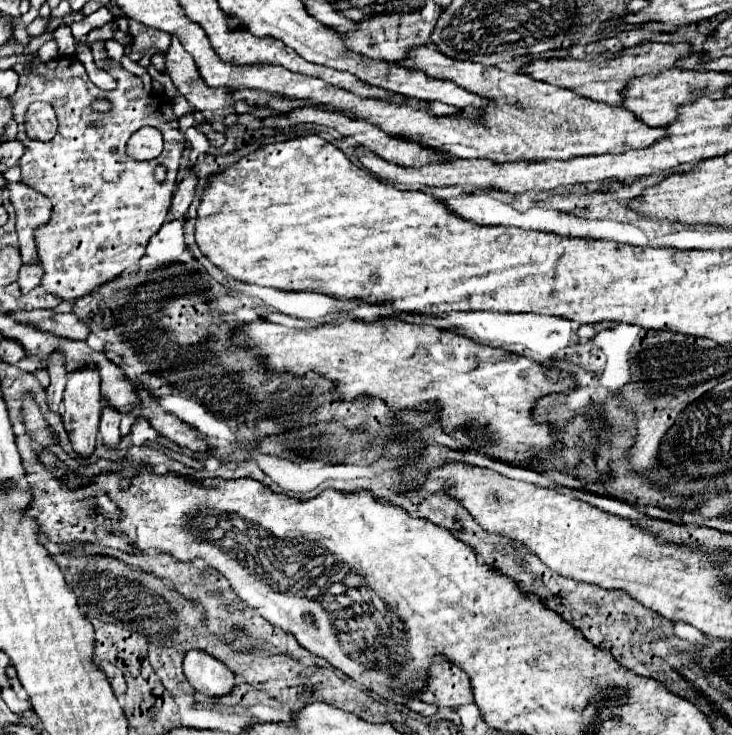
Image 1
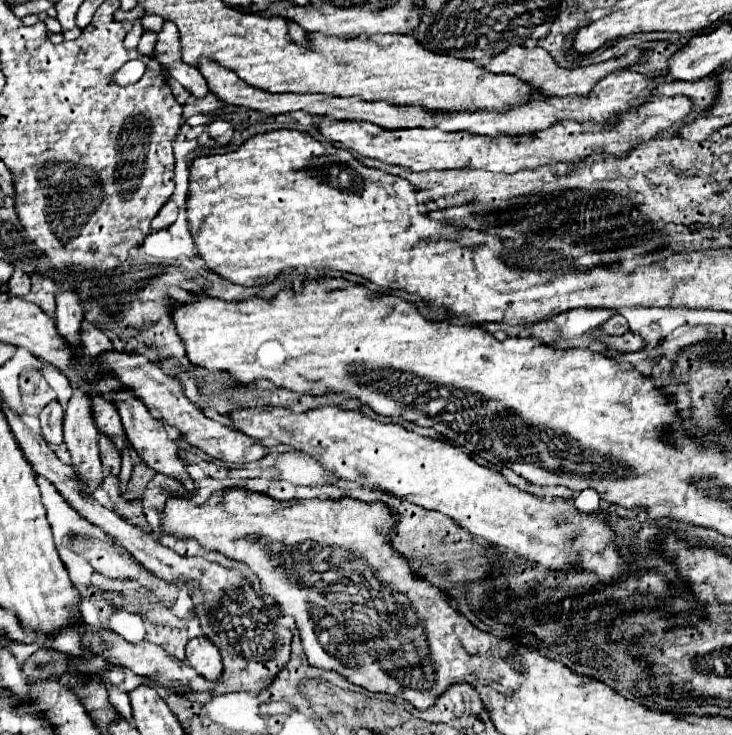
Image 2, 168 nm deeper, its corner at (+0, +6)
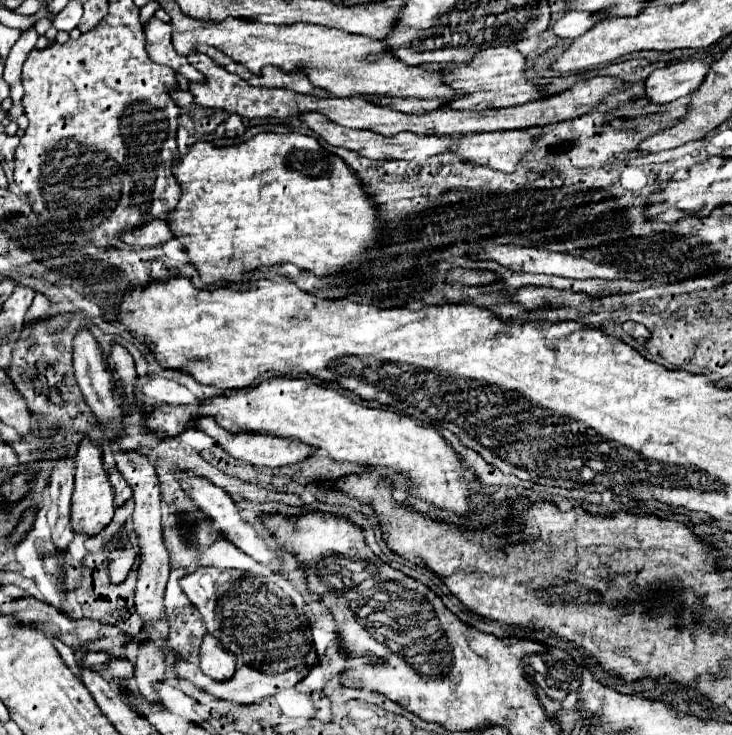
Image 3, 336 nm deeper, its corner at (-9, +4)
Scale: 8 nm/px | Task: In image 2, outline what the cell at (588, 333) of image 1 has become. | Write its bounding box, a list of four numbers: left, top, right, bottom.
[602,315,628,335]

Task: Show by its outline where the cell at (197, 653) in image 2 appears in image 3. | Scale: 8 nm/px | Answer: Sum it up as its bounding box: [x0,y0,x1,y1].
[199,633,235,681]

